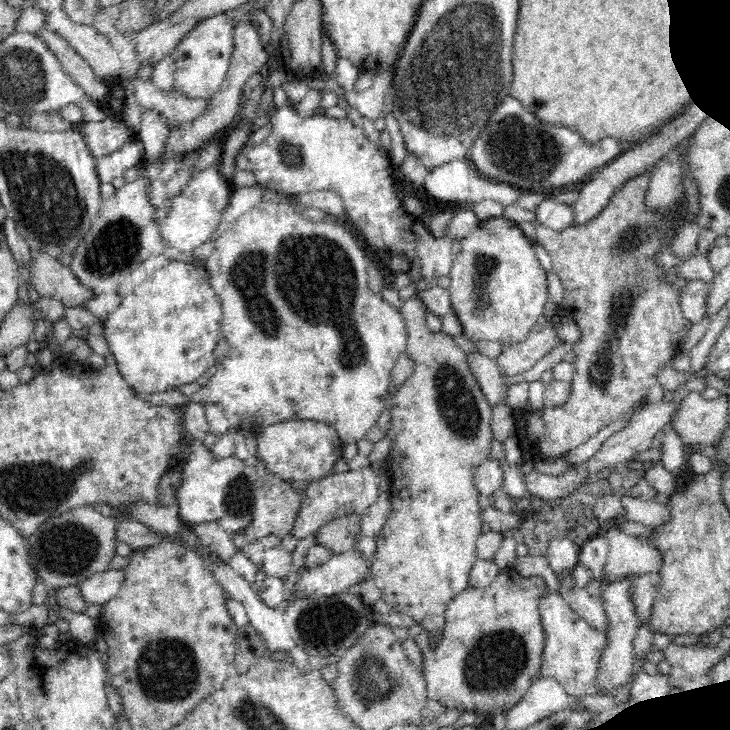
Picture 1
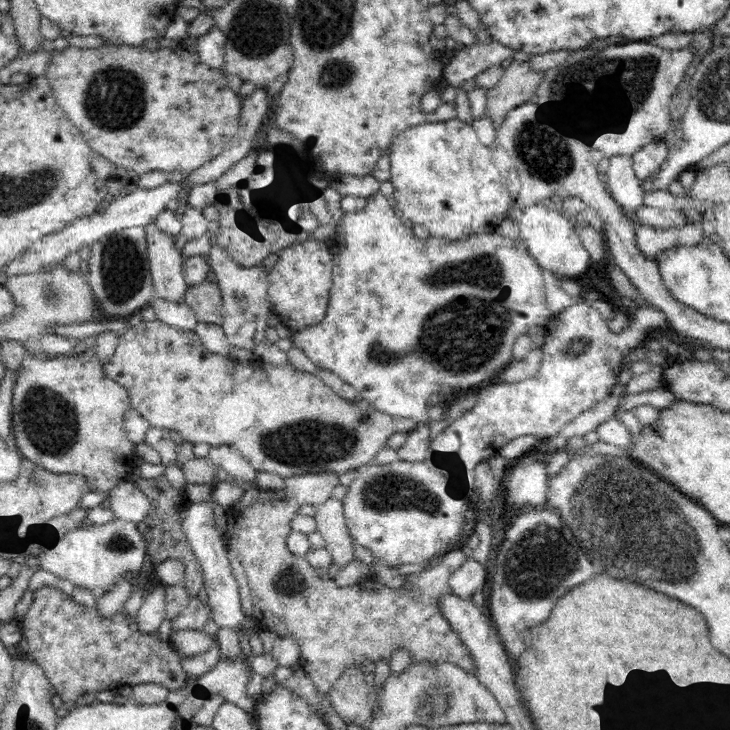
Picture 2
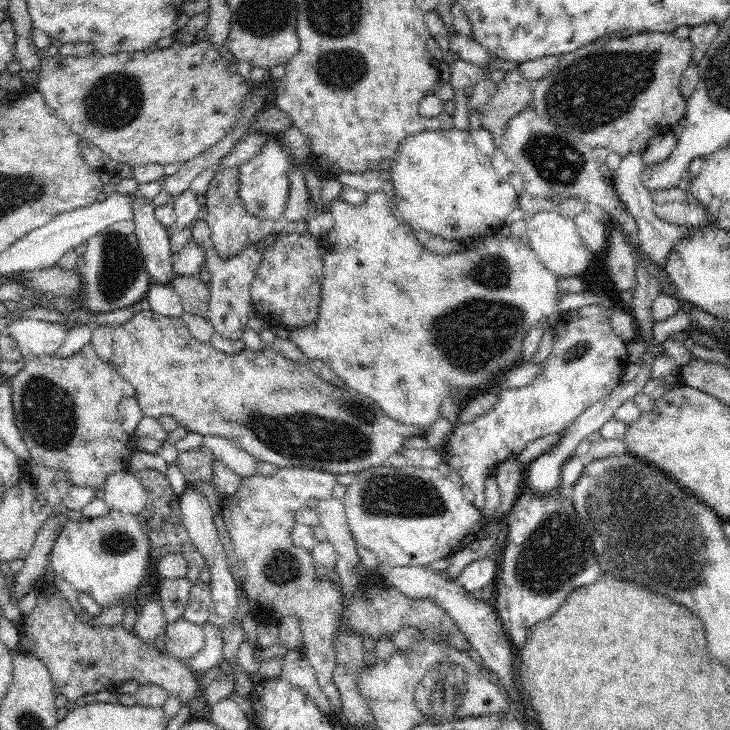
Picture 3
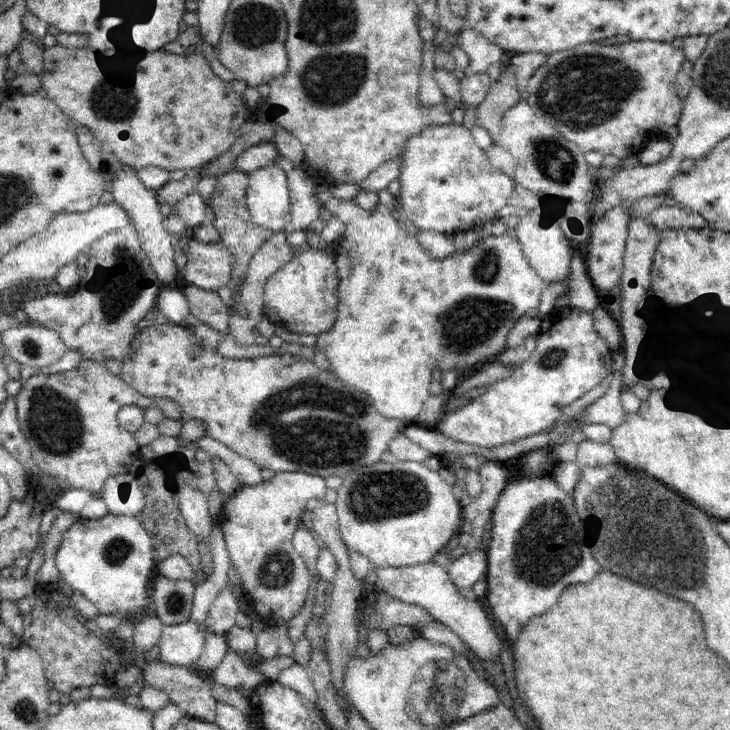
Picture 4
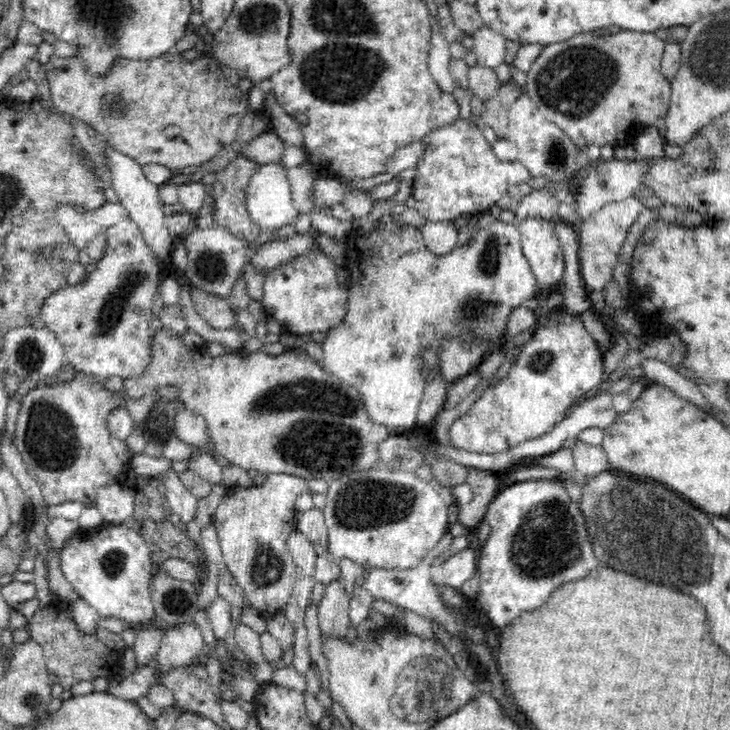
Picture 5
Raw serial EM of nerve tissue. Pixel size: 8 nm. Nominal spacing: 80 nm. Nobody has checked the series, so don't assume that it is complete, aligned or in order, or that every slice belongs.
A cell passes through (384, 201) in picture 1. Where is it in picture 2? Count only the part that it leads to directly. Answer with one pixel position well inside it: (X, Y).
(582, 359)

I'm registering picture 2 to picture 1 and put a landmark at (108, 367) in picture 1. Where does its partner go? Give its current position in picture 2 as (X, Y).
(425, 115)

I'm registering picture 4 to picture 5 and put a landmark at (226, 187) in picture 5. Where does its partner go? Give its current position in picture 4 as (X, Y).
(223, 190)

